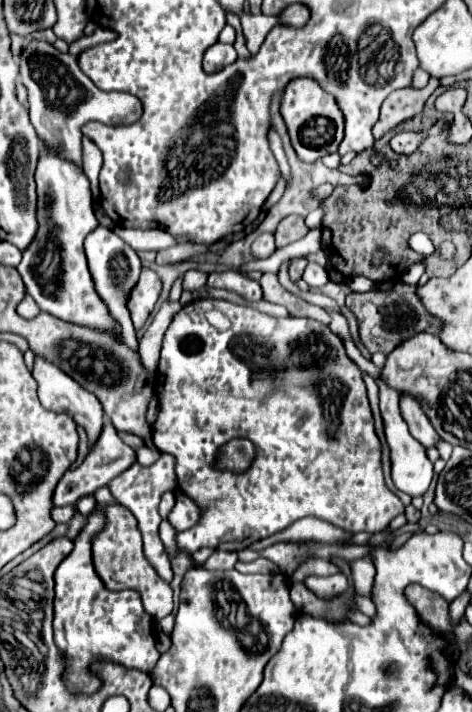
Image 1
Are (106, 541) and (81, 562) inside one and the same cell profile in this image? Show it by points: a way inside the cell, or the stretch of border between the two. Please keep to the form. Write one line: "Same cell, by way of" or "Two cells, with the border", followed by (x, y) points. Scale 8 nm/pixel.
Two cells, with the border (107, 504), (105, 508), (106, 526), (103, 532), (94, 539), (92, 557), (99, 578), (110, 590)

